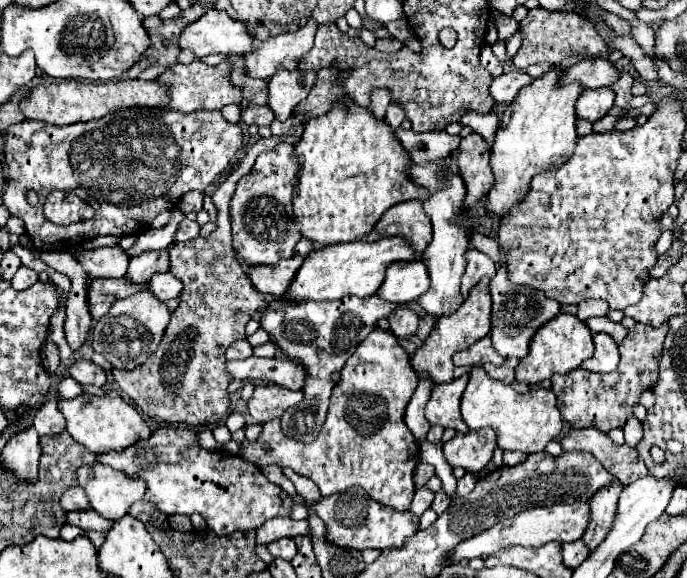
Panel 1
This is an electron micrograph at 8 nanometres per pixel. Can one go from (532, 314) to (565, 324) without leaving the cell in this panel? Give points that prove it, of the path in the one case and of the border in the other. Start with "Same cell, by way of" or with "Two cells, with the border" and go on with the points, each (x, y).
Two cells, with the border (519, 359), (525, 358), (528, 355), (530, 342), (537, 335), (538, 330), (542, 326), (549, 324), (554, 318), (557, 318), (562, 312)

